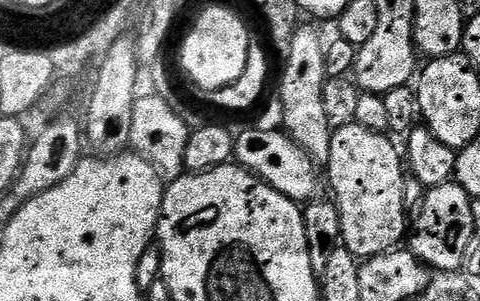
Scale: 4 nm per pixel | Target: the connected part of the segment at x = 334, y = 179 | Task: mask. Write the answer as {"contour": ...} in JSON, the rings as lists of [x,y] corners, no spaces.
{"contour":[[[348,122],[334,129],[331,134],[329,162],[325,165],[325,180],[331,183],[330,195],[335,201],[341,218],[341,234],[343,247],[348,248],[356,258],[381,256],[386,252],[398,249],[404,243],[409,232],[409,212],[403,205],[403,172],[405,176],[405,160],[395,149],[390,135],[373,130],[365,130],[365,126]]]}

